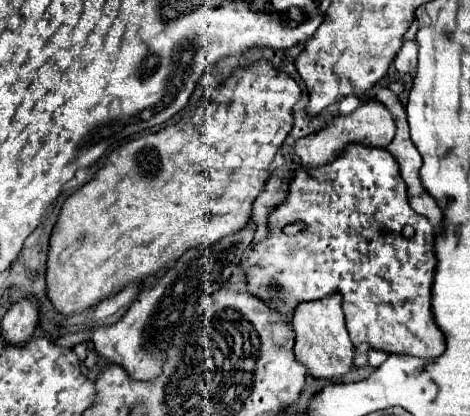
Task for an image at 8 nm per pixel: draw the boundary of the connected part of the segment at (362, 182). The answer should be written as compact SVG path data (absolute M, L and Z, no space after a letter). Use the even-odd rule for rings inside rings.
M350 144L334 162L322 168L302 166L296 170L286 202L272 208L268 216L266 240L252 250L246 250L240 268L248 276L248 292L276 306L276 310L288 320L300 302L340 292L346 328L354 346L368 342L372 348L386 354L436 358L446 350L446 342L430 310L436 268L434 234L432 224L410 208L406 184L394 156L386 148ZM296 222L306 224L306 228L298 234L284 234L282 228Z

